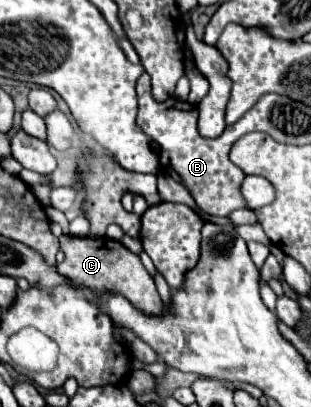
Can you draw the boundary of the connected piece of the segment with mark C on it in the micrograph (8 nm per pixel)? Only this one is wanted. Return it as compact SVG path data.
M60 236L60 250L64 252L64 262L56 266L60 276L68 276L78 286L90 288L94 294L114 292L124 296L134 308L148 316L162 316L164 306L158 296L156 284L152 276L146 272L142 260L124 248L118 240L110 238L74 238L74 236Z

